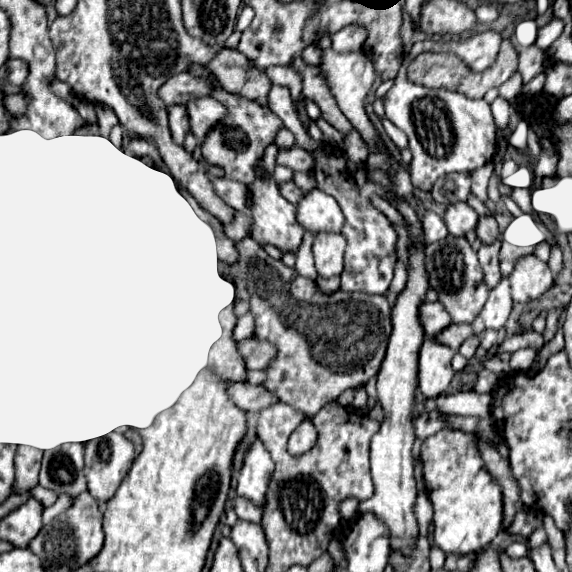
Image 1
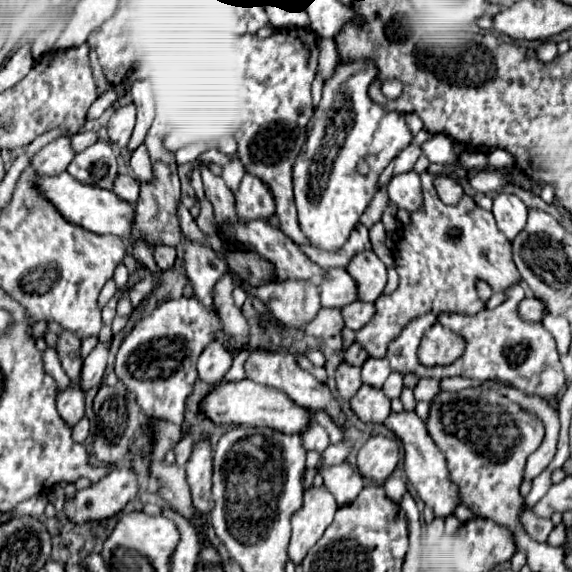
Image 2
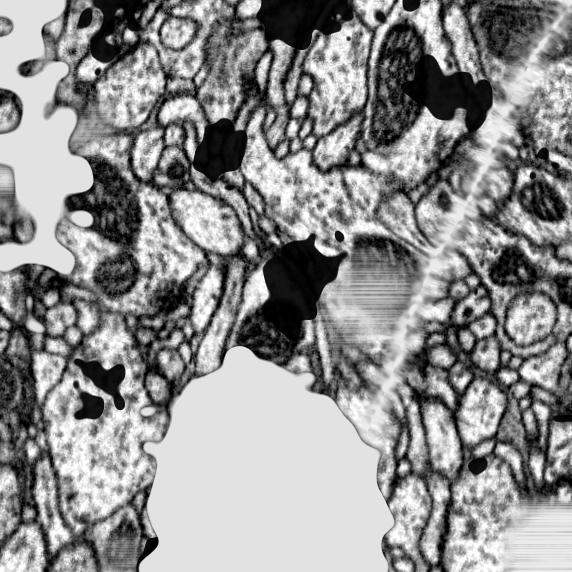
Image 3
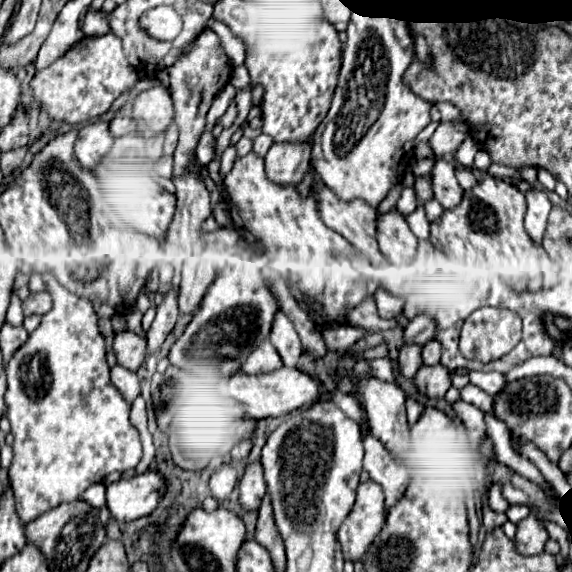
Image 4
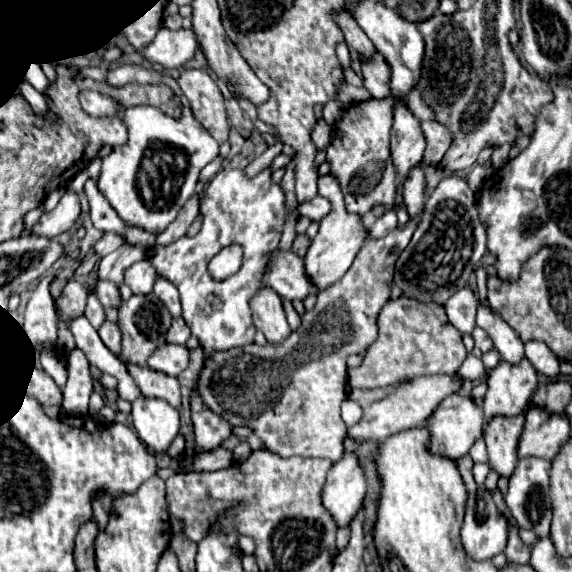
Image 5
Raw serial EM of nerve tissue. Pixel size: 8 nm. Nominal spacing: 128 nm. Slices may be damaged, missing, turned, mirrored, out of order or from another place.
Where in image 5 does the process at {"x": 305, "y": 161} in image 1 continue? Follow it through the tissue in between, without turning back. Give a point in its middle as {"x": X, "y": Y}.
{"x": 317, "y": 207}

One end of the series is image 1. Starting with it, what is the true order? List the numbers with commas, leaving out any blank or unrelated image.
1, 5, 3, 4, 2

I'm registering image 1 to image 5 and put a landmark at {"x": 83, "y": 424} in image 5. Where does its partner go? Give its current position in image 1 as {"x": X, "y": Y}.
{"x": 505, "y": 378}

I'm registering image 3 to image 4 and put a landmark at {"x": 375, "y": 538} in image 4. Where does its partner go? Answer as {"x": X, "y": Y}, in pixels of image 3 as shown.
{"x": 422, "y": 524}

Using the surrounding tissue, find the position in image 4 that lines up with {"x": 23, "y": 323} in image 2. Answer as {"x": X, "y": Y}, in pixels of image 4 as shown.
{"x": 70, "y": 314}

